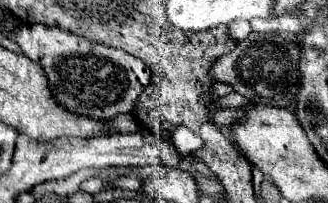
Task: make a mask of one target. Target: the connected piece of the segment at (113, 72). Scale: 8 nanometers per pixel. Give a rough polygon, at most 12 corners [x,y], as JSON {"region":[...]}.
{"region":[[47,24],[23,54],[73,114],[131,112],[151,82],[141,60]]}

